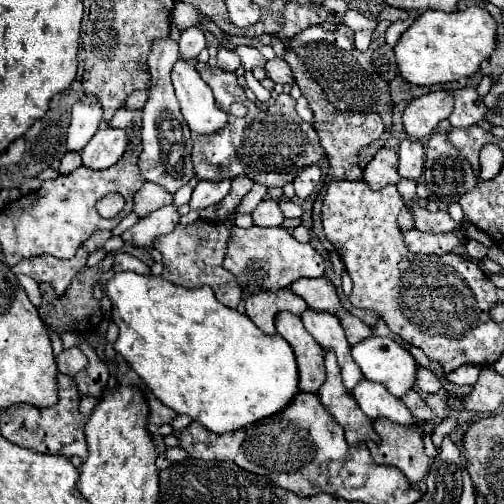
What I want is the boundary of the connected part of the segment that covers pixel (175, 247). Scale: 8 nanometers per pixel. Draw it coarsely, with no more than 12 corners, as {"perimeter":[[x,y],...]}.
{"perimeter":[[194,221],[156,237],[162,277],[210,285],[236,309],[242,289],[222,261],[232,223]]}

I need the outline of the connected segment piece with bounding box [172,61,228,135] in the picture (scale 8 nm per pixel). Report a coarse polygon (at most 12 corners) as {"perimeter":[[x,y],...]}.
{"perimeter":[[176,61],[172,83],[192,133],[227,124],[210,87],[190,63]]}

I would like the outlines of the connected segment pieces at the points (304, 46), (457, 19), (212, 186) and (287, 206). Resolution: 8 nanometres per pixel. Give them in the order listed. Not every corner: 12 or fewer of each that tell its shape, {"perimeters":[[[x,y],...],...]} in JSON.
{"perimeters":[[[378,23],[366,51],[340,25],[308,27],[286,45],[338,111],[392,121],[390,87],[372,55]],[[482,7],[424,11],[398,39],[412,85],[470,77],[496,49]],[[198,181],[190,207],[218,205],[230,191],[230,181]],[[280,201],[284,217],[302,217],[302,207],[294,201]]]}

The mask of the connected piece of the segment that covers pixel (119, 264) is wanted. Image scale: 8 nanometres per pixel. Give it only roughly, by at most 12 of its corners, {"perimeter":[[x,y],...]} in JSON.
{"perimeter":[[128,253],[114,255],[114,271],[150,275],[150,267]]}

